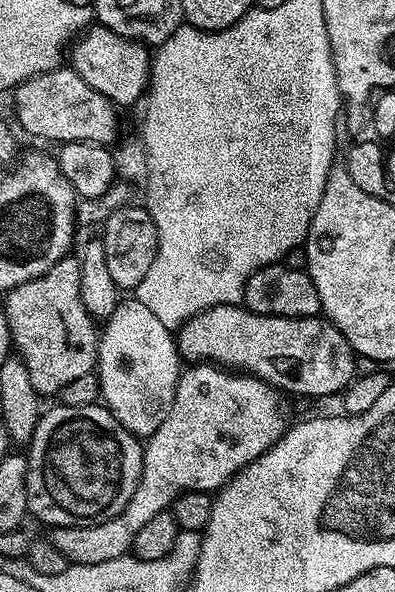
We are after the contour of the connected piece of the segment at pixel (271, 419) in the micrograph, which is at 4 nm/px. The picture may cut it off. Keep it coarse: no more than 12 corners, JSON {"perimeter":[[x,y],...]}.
{"perimeter":[[180,371],[121,514],[52,527],[71,564],[134,549],[181,493],[214,493],[289,427],[280,389]]}

